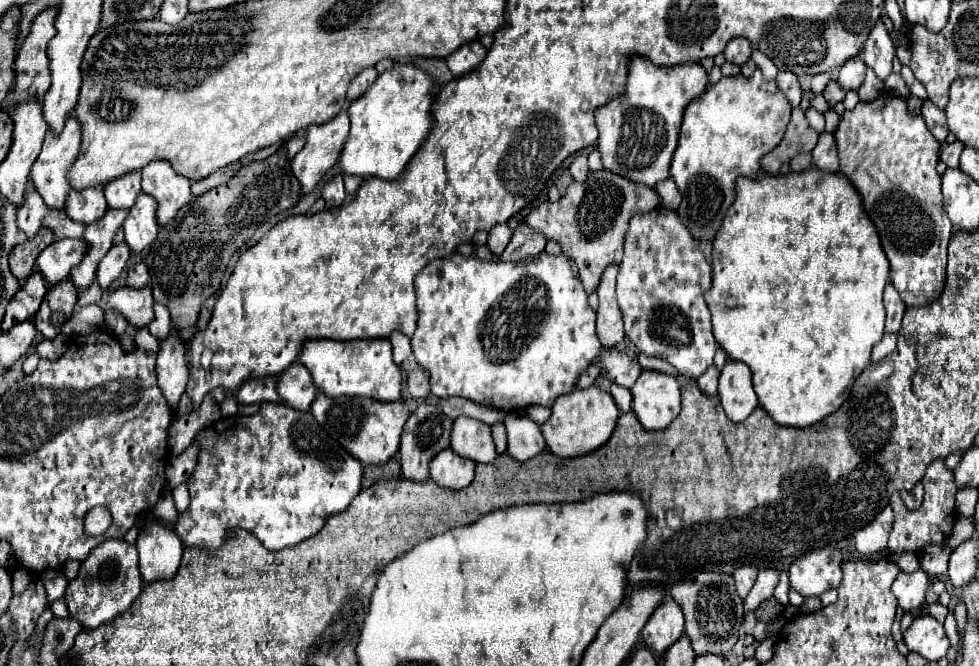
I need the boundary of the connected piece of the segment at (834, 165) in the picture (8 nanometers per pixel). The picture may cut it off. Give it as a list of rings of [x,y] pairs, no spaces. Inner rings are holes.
[[[822,132],[816,148],[812,150],[812,162],[820,170],[838,172],[838,148],[830,132]]]

